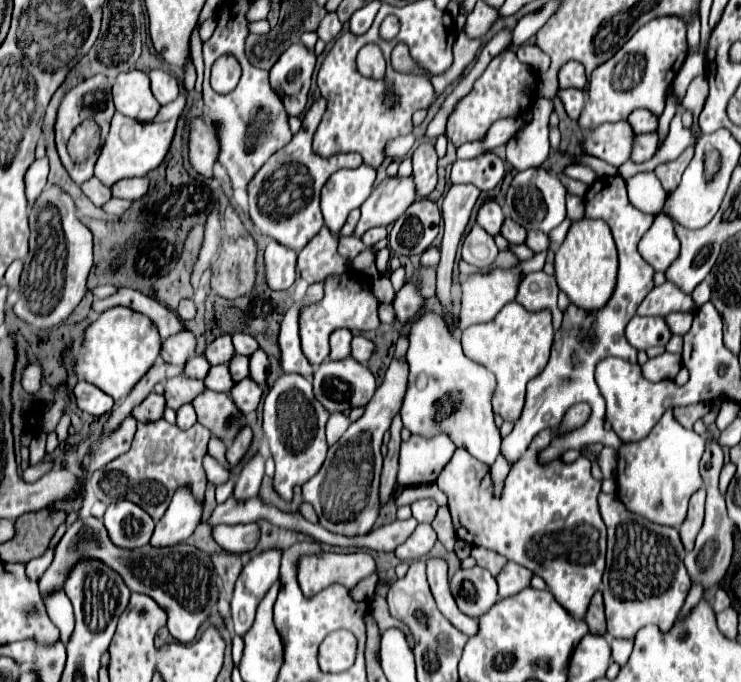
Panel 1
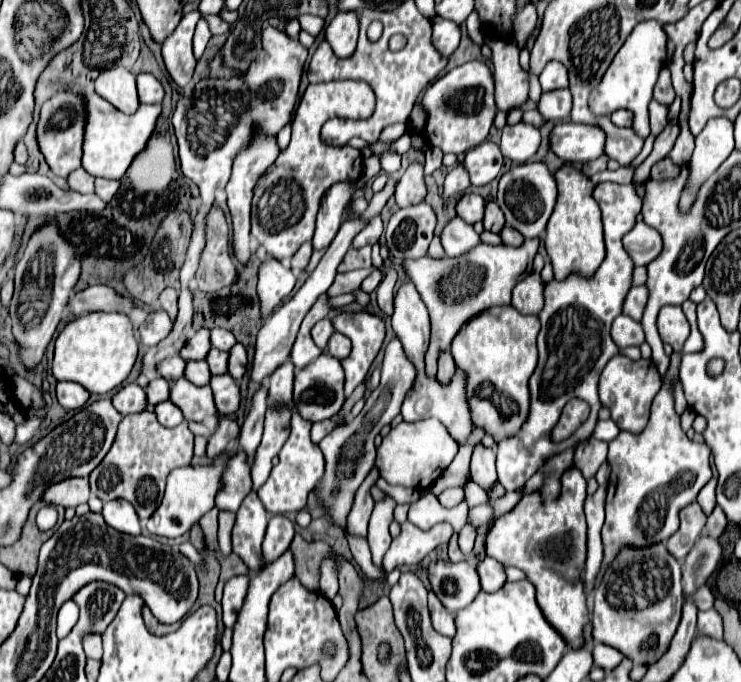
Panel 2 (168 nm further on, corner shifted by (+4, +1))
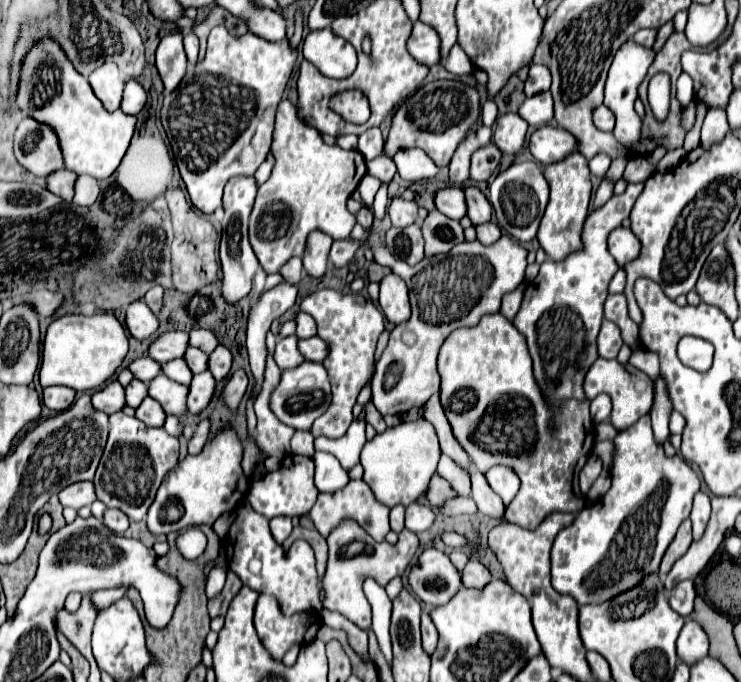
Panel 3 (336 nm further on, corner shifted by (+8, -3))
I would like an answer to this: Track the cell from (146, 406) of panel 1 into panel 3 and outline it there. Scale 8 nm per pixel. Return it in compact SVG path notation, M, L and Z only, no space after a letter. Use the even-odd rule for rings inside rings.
M112 381L106 389L92 395L92 405L98 411L104 411L106 415L112 415L116 411L122 411L124 405L124 387L118 381Z

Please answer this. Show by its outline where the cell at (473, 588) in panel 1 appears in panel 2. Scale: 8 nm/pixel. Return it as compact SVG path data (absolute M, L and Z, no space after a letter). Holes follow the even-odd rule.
M434 561L428 565L428 579L432 591L450 613L464 609L464 605L474 601L480 591L476 569L464 561Z

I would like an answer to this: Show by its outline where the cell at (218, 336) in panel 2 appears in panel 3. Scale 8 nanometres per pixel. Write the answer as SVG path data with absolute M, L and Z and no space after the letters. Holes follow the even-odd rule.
M194 329L190 331L190 345L202 349L204 353L212 353L212 349L216 349L220 343L216 339L216 335L208 329Z

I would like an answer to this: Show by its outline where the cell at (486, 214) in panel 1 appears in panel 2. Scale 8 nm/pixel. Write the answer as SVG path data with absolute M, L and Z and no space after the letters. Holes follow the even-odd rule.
M466 193L458 203L456 203L456 213L462 217L466 223L476 223L480 217L484 217L484 199L474 193Z

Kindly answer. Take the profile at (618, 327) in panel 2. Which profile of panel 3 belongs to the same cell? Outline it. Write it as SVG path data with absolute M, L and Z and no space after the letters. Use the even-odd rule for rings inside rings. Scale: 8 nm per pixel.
M604 321L600 335L598 335L598 351L600 357L604 359L616 359L620 347L622 347L622 337L620 337L620 327L612 321Z

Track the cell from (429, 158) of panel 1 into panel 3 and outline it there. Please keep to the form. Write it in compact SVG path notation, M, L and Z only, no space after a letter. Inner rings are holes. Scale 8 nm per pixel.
M394 197L390 201L390 207L388 207L388 215L392 219L392 225L396 227L406 227L406 225L412 225L416 219L418 219L418 203L416 199L404 199L404 197Z

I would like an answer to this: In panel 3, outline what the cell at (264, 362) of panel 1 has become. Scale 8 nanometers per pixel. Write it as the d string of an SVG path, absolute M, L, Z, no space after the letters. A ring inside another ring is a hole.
M218 345L210 353L210 373L214 375L216 381L224 381L230 375L230 369L232 369L232 353L228 347Z

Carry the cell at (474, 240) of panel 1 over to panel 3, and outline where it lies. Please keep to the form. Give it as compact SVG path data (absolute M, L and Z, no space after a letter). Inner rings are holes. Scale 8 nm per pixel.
M440 211L428 213L422 223L422 233L426 241L426 255L450 253L450 249L464 241L464 231L458 221L444 217Z

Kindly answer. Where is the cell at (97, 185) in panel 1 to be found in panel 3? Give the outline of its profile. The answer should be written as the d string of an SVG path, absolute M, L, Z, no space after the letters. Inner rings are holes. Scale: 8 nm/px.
M68 169L56 171L48 177L48 189L66 201L72 201L72 185L76 185L76 177L78 175Z

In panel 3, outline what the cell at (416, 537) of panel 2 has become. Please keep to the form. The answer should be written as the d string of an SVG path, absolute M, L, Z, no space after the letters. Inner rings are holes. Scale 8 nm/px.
M340 521L336 529L328 535L328 547L330 547L330 557L328 557L328 569L322 581L322 589L326 591L324 607L342 613L348 617L352 623L356 623L360 629L370 629L372 623L372 609L368 603L364 603L364 593L362 593L362 581L364 577L374 577L380 585L386 585L390 579L402 575L406 567L410 565L412 557L416 555L420 541L412 531L404 528L399 533L398 543L392 545L388 541L376 543L356 521ZM348 547L362 547L356 555L348 557Z

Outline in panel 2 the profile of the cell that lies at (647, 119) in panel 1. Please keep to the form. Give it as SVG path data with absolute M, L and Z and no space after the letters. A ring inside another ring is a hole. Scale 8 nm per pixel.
M618 109L610 115L610 121L618 127L630 127L632 125L632 113L628 113L626 109Z

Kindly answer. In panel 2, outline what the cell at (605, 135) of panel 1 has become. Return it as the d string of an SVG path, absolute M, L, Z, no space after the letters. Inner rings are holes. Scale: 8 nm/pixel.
M556 123L550 131L550 151L568 163L586 163L604 153L604 131L594 125Z

